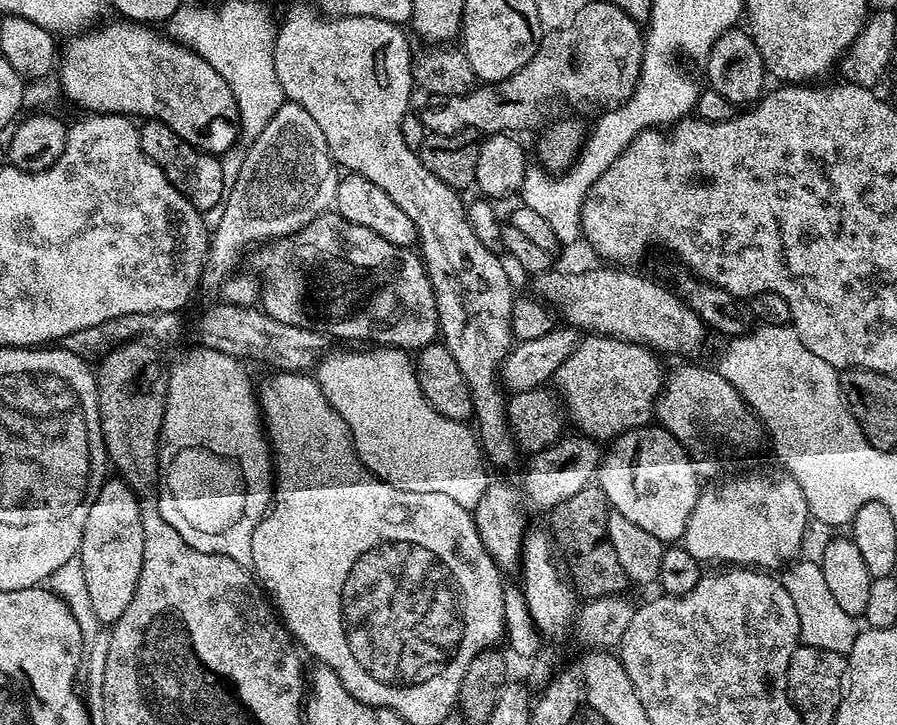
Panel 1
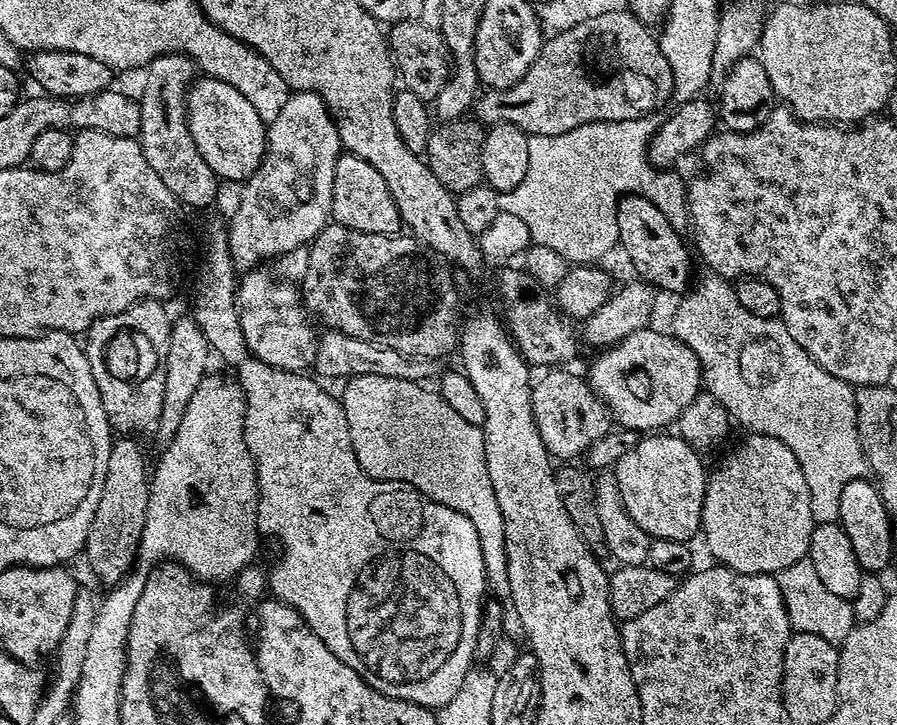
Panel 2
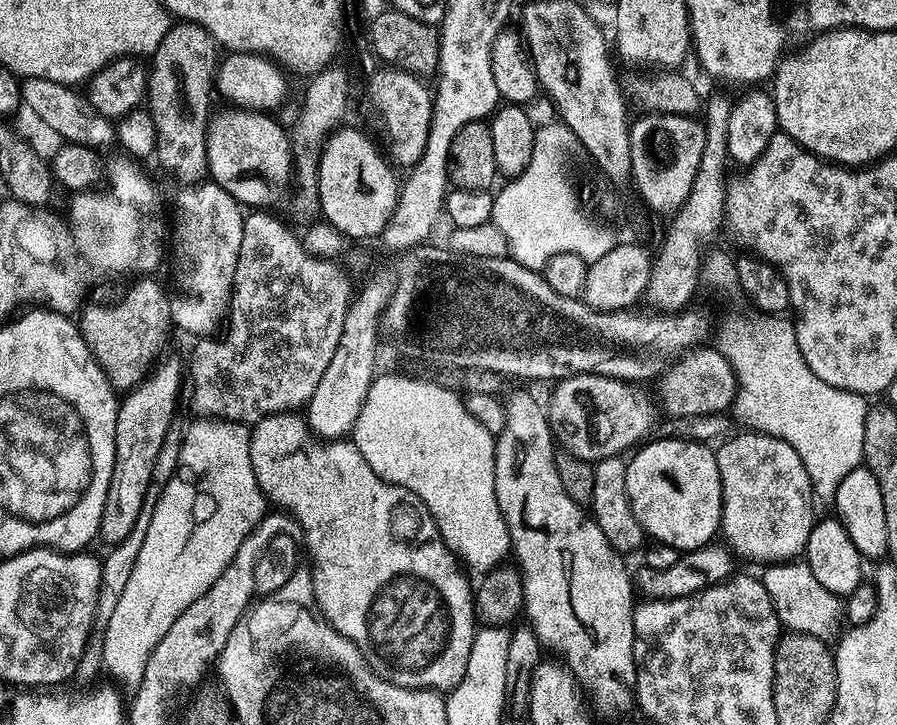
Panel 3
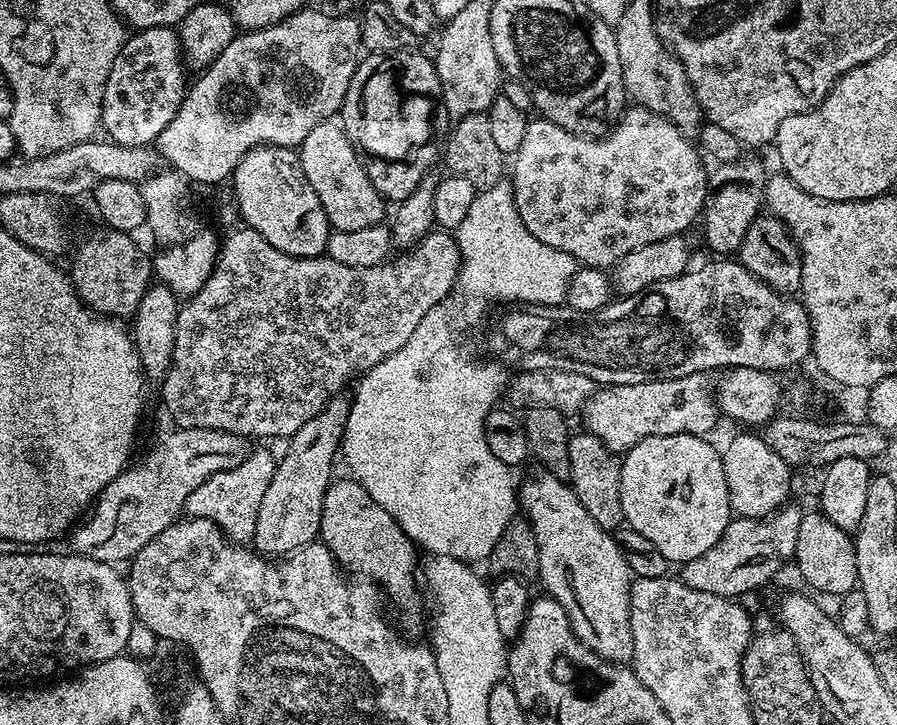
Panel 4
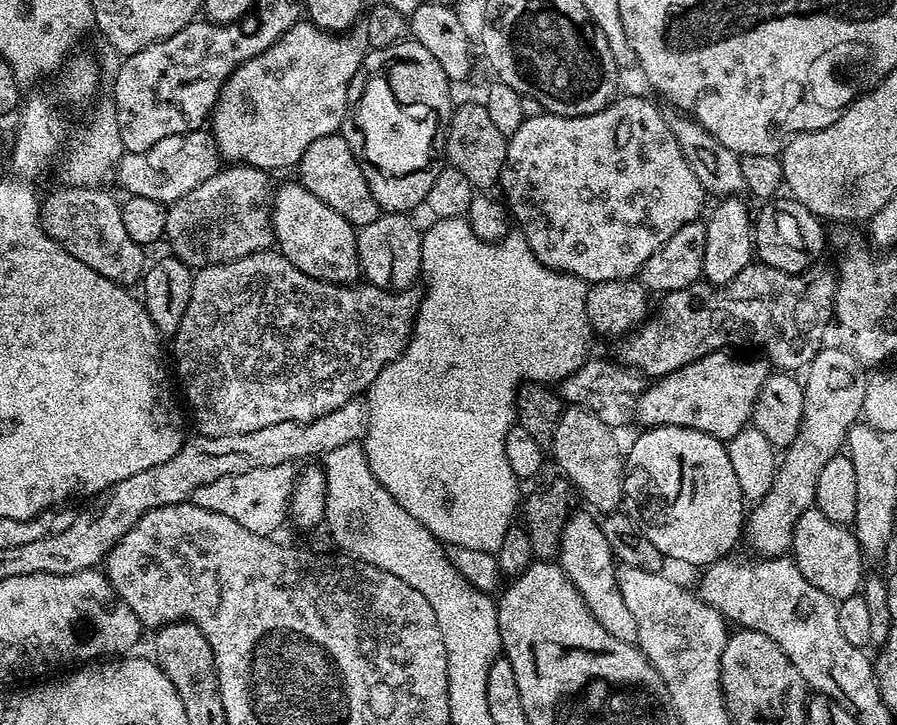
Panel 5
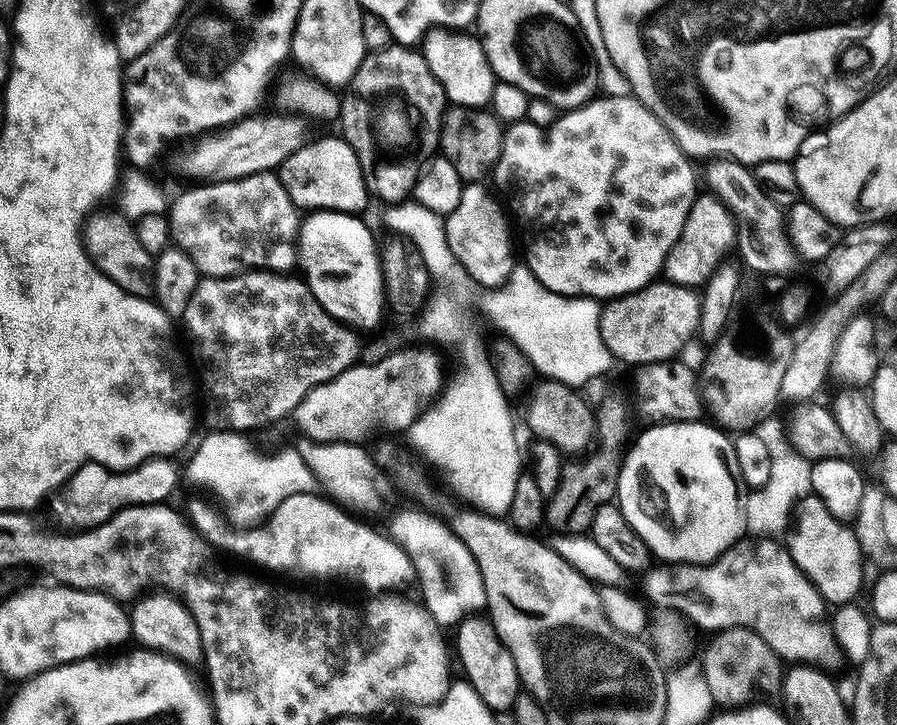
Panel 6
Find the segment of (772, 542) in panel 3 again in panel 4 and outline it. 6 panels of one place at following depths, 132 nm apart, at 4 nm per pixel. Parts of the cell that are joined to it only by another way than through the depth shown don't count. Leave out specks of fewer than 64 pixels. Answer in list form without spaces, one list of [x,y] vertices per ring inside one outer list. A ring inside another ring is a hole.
[[[756,434],[734,437],[725,448],[722,448],[722,459],[732,511],[736,516],[760,520],[789,503],[793,469]]]

